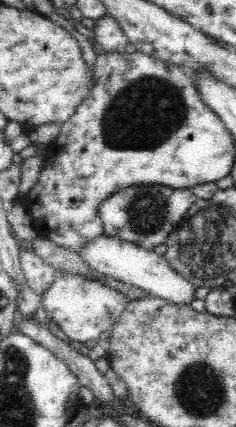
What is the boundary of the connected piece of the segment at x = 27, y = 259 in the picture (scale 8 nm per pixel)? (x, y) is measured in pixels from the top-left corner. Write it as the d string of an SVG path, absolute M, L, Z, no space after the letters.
M19 246L19 264L29 287L39 296L43 295L55 279L56 269L45 263L41 256Z

